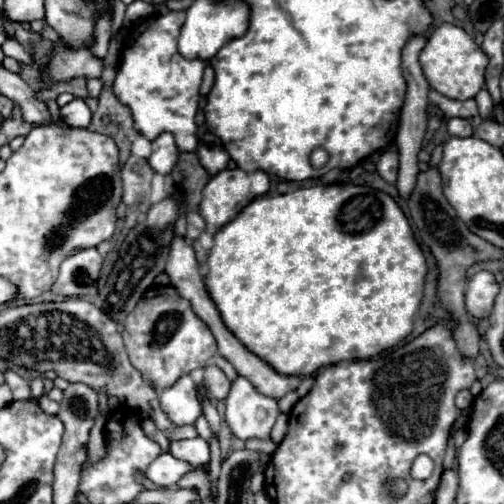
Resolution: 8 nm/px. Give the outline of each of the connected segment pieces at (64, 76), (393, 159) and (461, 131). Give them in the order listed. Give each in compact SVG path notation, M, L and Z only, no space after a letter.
M57 44L55 56L49 64L49 78L55 82L67 82L79 76L101 76L103 72L103 60L93 56L87 48L71 50L63 44Z
M383 152L383 156L377 162L377 172L385 182L393 184L397 180L397 166L399 166L397 152Z
M451 118L447 122L447 130L449 130L451 136L459 136L459 138L467 138L467 136L473 134L471 124L467 120L463 120L463 118Z

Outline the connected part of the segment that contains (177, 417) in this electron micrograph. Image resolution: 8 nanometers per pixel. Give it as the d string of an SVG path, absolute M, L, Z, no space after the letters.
M185 374L173 386L159 390L159 406L173 424L195 424L201 414L201 404L195 396L195 382L191 376Z

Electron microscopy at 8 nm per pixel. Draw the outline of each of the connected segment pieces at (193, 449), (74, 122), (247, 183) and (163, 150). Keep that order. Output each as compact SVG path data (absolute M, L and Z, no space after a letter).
M203 438L193 440L171 440L169 442L169 454L173 454L179 460L185 460L195 466L205 466L211 460L209 446Z
M77 98L61 106L59 114L61 114L61 120L71 128L87 128L87 124L91 124L91 110L83 100L77 100Z
M225 168L221 172L217 172L203 188L203 200L199 204L199 214L203 216L203 220L207 222L207 232L215 234L221 226L225 226L227 222L231 222L241 208L245 208L251 200L263 196L269 190L269 176L263 170L255 170L255 172L243 172L241 168Z
M163 132L161 136L153 140L153 152L149 156L149 166L157 174L165 174L165 176L171 174L177 158L179 158L179 148L169 132Z

